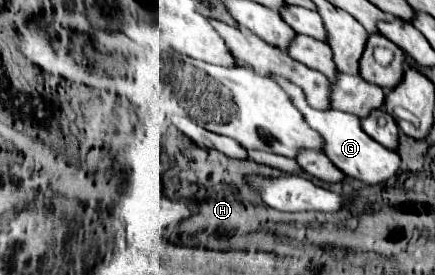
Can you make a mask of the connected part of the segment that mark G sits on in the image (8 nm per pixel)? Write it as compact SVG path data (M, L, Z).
M270 76L276 84L282 86L282 90L290 96L290 100L294 102L294 106L300 110L300 114L306 118L308 126L312 130L316 130L320 134L320 138L324 140L324 154L330 158L330 162L342 170L346 176L352 176L352 178L358 178L362 182L368 182L368 184L378 184L378 182L384 182L388 180L390 176L396 174L398 166L400 166L400 156L394 152L394 150L388 150L386 146L378 144L374 138L370 138L362 126L360 126L360 120L354 116L354 114L348 114L348 112L342 112L342 110L314 110L308 102L306 102L306 96L302 94L300 86L294 86L294 82L290 82L288 78L282 78L282 76Z

